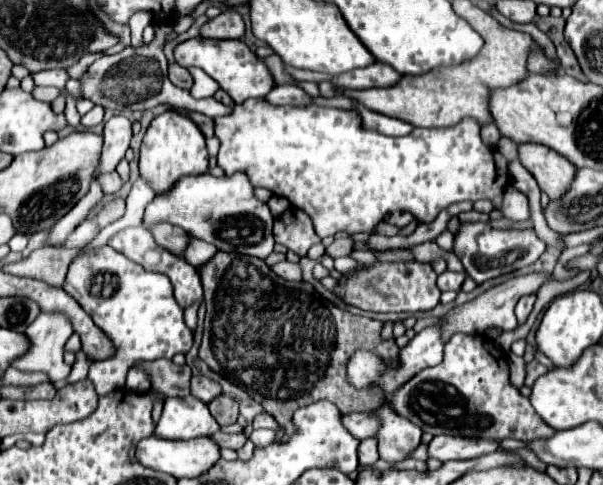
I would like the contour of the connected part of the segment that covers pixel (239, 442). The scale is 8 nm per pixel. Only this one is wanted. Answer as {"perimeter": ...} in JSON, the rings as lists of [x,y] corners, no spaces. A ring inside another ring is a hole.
{"perimeter":[[[217,432],[213,434],[213,438],[217,440],[217,444],[221,448],[233,448],[233,450],[239,450],[243,448],[243,444],[247,442],[247,436],[241,432],[241,434],[225,434],[225,432]]]}

